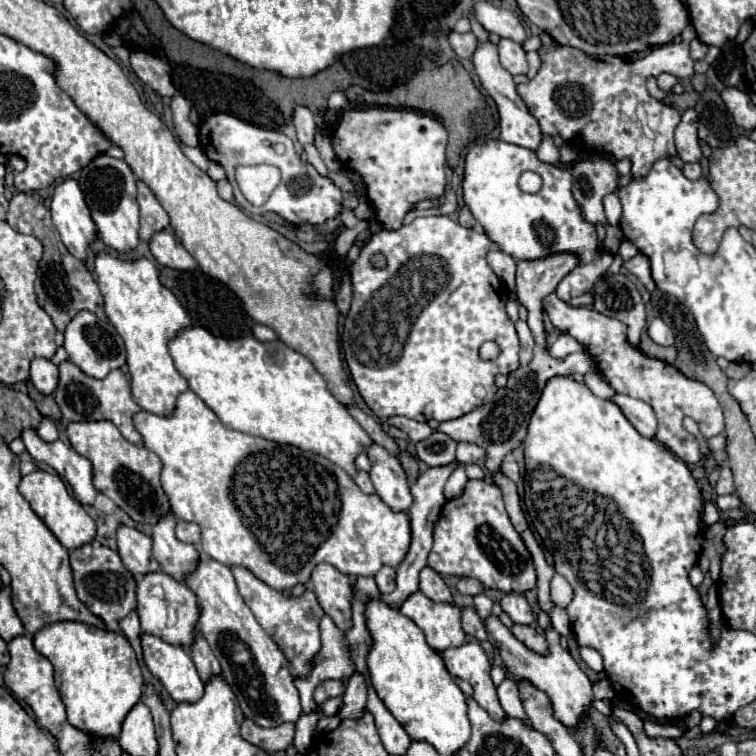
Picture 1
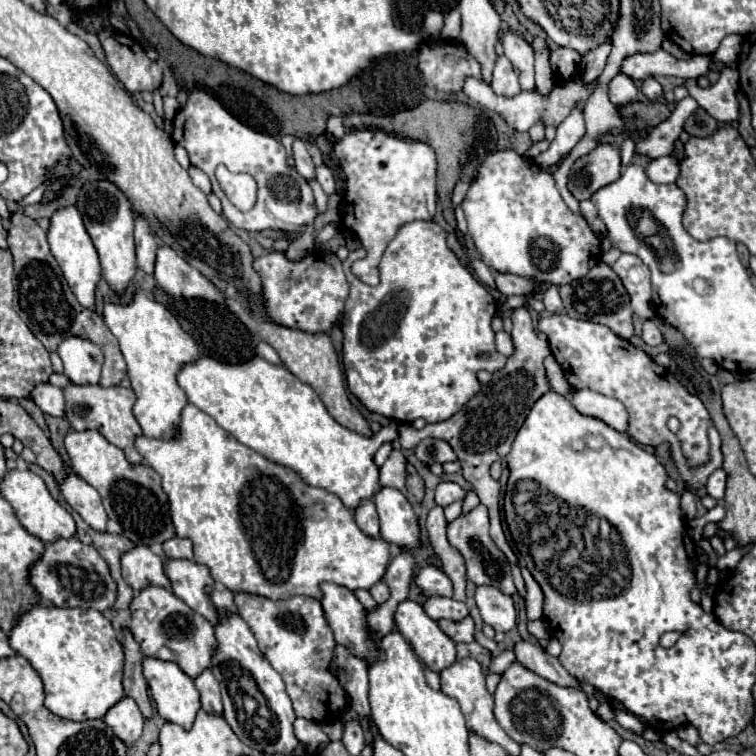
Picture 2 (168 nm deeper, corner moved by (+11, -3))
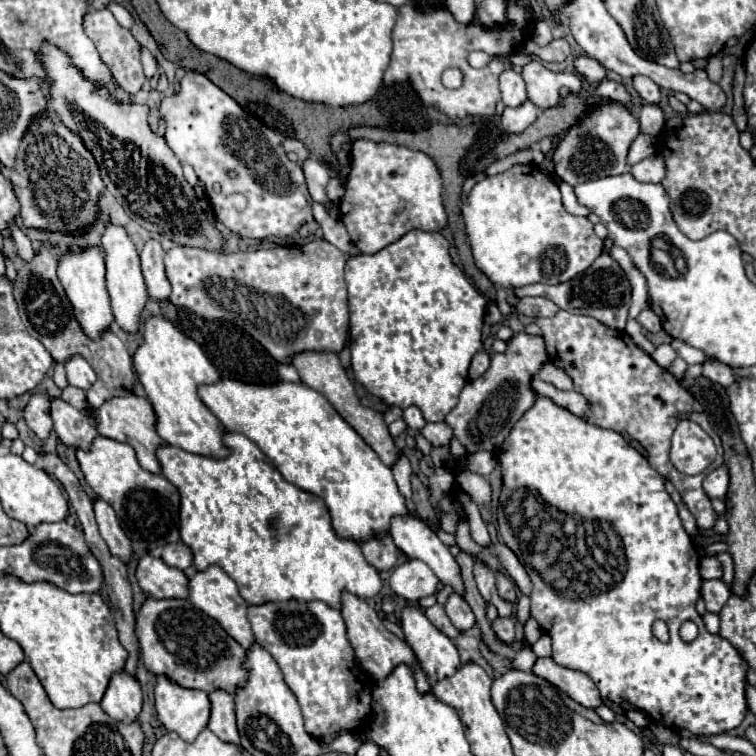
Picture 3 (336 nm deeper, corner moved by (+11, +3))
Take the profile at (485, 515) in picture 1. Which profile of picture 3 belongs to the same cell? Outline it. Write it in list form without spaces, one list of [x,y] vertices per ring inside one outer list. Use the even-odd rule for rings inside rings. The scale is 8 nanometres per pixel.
[[[496,571],[496,585],[498,585],[498,593],[500,593],[502,599],[506,599],[510,603],[516,599],[516,585],[506,573]]]

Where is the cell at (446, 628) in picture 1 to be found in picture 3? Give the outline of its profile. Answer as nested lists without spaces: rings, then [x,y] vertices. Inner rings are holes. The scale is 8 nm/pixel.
[[[406,605],[400,613],[400,621],[406,641],[420,659],[430,681],[450,677],[458,669],[460,657],[454,641],[436,629],[420,607]]]

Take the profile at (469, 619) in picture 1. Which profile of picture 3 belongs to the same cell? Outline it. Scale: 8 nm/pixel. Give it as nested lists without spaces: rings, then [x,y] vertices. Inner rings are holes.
[[[436,603],[434,607],[428,607],[426,611],[424,611],[424,615],[444,633],[444,635],[448,635],[450,639],[456,639],[458,635],[460,635],[460,631],[450,623],[450,619],[446,617],[446,613],[444,613],[444,607],[440,605],[440,603]]]

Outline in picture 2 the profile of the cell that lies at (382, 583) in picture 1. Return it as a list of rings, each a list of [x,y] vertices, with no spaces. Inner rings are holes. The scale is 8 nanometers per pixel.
[[[380,581],[380,583],[372,585],[370,595],[374,597],[374,601],[376,601],[378,605],[382,605],[382,603],[386,603],[386,601],[388,601],[388,597],[390,597],[390,589],[388,589],[388,585],[386,585],[384,581]]]

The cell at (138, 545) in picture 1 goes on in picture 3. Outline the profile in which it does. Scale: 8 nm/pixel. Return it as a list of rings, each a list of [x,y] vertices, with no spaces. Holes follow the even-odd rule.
[[[150,553],[140,557],[136,567],[136,581],[146,595],[152,595],[158,599],[164,599],[164,597],[184,599],[188,595],[186,575],[176,567],[168,567],[160,557],[154,557]]]

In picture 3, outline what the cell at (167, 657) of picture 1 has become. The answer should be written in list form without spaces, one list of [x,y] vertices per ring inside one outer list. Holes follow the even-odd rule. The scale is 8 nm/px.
[[[158,675],[154,697],[162,725],[168,731],[176,731],[184,741],[194,741],[208,725],[210,699],[206,691],[180,687],[172,679]]]

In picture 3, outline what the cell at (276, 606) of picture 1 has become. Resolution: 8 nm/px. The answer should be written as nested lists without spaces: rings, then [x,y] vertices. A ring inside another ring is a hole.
[[[290,599],[288,603],[248,605],[248,621],[252,625],[256,641],[280,665],[286,685],[296,695],[302,707],[306,731],[312,737],[316,737],[320,743],[326,745],[342,731],[356,731],[362,727],[364,719],[370,713],[372,681],[366,675],[362,675],[362,671],[354,661],[354,651],[346,639],[346,625],[340,611],[328,607],[328,603],[296,603],[296,599]]]

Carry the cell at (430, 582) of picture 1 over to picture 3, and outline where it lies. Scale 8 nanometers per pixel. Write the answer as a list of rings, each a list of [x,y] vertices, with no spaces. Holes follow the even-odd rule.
[[[452,593],[448,597],[448,601],[444,603],[444,611],[446,611],[448,619],[452,621],[452,625],[458,631],[466,631],[466,629],[470,629],[474,625],[474,613],[472,613],[470,605],[464,601],[462,595]]]

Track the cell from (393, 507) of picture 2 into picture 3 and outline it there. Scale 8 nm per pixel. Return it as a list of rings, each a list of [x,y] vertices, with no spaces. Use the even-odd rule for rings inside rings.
[[[394,515],[390,521],[390,535],[400,551],[412,559],[424,561],[442,583],[454,587],[460,595],[464,593],[456,559],[426,523],[414,515]]]

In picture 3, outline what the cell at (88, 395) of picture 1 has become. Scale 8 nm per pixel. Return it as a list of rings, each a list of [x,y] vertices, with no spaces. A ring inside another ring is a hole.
[[[132,393],[132,395],[124,395],[124,397],[112,397],[112,399],[104,401],[102,407],[98,407],[98,409],[94,409],[94,407],[88,407],[88,409],[90,409],[88,419],[96,427],[98,435],[104,435],[108,439],[114,439],[114,441],[122,441],[122,443],[132,445],[134,451],[136,451],[138,463],[146,471],[150,471],[150,473],[160,473],[160,463],[158,463],[154,451],[164,441],[158,437],[158,433],[154,429],[156,415],[154,415],[154,409],[148,403],[148,399]]]

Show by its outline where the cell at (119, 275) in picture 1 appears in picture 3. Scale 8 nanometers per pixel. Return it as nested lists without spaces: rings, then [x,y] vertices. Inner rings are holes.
[[[150,315],[144,321],[144,341],[134,351],[134,369],[138,381],[142,383],[148,401],[156,413],[156,433],[170,445],[176,445],[184,451],[224,457],[228,455],[222,433],[222,423],[210,413],[210,409],[200,401],[196,387],[200,383],[214,383],[220,379],[218,369],[204,355],[196,341],[184,335],[172,321],[162,315]]]

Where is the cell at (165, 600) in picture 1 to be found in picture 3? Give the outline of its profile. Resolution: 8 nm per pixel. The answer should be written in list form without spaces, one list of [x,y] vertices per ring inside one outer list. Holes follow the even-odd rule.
[[[146,597],[142,603],[138,615],[136,615],[136,637],[140,643],[142,651],[142,661],[146,669],[154,675],[166,675],[168,679],[176,681],[182,687],[190,689],[202,689],[202,691],[212,691],[212,689],[224,689],[228,693],[234,693],[238,685],[244,685],[248,673],[242,667],[246,651],[206,613],[196,609],[188,599],[154,599]]]

